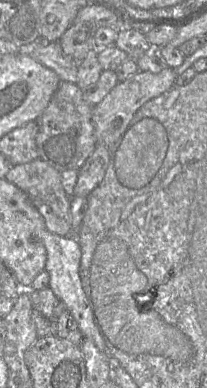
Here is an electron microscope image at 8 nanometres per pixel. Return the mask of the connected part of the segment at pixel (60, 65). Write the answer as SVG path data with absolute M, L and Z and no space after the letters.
M38 37L35 41L29 44L19 46L19 52L30 55L37 62L53 70L58 75L61 81L72 83L77 82L77 72L79 63L63 52L58 41L50 42L48 40Z

